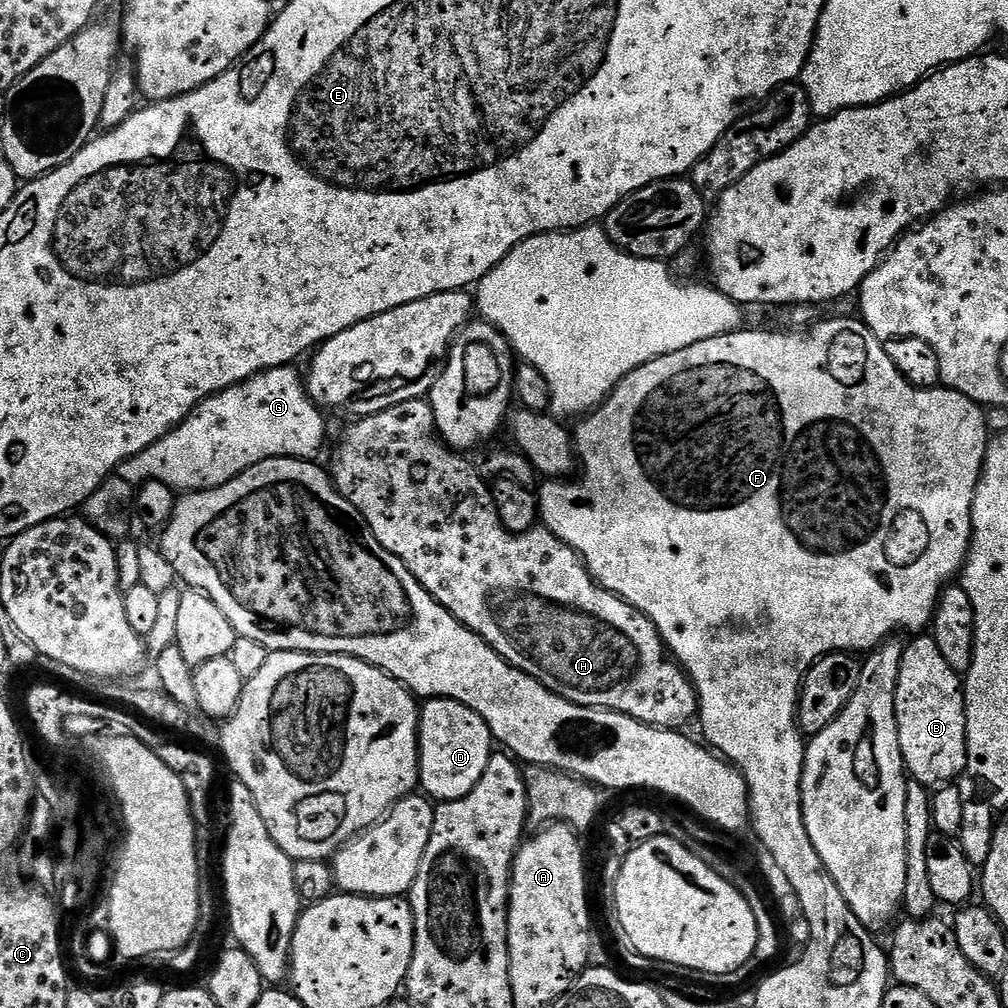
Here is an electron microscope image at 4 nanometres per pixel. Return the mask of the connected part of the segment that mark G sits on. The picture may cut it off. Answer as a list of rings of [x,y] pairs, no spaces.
[[[289,366],[286,368],[271,368],[265,372],[256,372],[249,380],[238,382],[234,386],[230,386],[226,390],[216,392],[210,398],[206,398],[201,402],[186,419],[181,422],[174,430],[169,432],[160,439],[154,446],[150,446],[146,450],[142,450],[142,454],[134,454],[134,458],[124,460],[118,465],[115,475],[121,476],[126,482],[130,482],[133,486],[139,486],[150,482],[166,482],[166,486],[176,489],[177,493],[187,494],[190,492],[202,492],[206,488],[220,488],[226,482],[230,482],[238,474],[242,474],[250,466],[254,466],[263,460],[312,460],[320,452],[320,447],[324,444],[324,416],[320,405],[315,404],[308,397],[308,389],[306,380],[303,375],[296,373],[295,367]]]

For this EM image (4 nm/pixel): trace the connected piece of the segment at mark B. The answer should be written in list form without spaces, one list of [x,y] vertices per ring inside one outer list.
[[[916,634],[904,645],[902,666],[898,670],[896,691],[898,742],[902,750],[907,775],[915,783],[925,786],[943,786],[953,783],[955,776],[964,776],[968,767],[968,739],[966,738],[966,710],[961,673],[950,670],[946,658],[938,651],[938,642],[931,634]]]

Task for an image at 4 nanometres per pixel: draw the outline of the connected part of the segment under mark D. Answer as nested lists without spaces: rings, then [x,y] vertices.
[[[428,698],[420,709],[419,787],[433,801],[460,800],[482,778],[494,751],[492,731],[477,712],[456,700]]]

